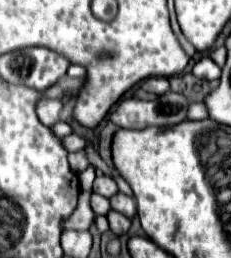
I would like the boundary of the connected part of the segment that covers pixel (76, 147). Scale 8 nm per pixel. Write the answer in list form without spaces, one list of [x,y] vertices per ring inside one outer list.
[[[71,133],[70,135],[63,138],[63,146],[69,153],[77,152],[85,148],[86,140],[76,133]]]

